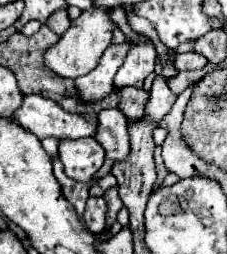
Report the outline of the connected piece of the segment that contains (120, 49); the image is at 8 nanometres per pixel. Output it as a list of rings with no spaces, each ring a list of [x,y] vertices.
[[[127,43],[111,45],[103,53],[97,69],[93,69],[91,73],[87,73],[85,77],[75,81],[75,85],[79,89],[79,99],[83,99],[87,103],[95,103],[95,101],[107,97],[113,91],[113,77],[115,77],[117,69],[121,67],[125,53],[127,53]]]

